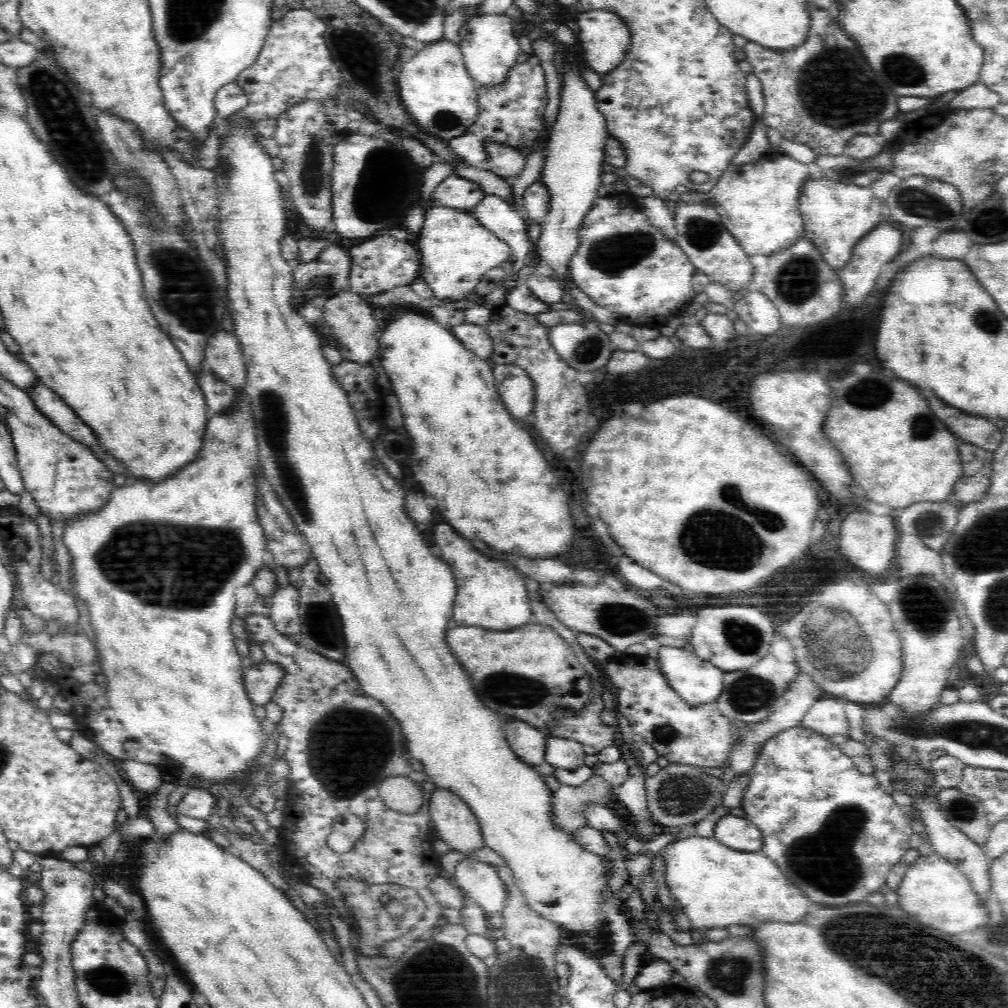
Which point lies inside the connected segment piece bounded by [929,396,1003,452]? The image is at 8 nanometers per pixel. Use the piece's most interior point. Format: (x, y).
(975, 429)

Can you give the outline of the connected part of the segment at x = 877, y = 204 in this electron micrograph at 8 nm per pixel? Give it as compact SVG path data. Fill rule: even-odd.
M818 176L812 178L804 184L802 196L798 211L801 213L802 220L805 221L805 237L814 243L816 250L822 255L822 259L830 267L841 269L853 256L853 248L860 242L866 234L874 231L885 218L884 200L878 198L870 186L861 187L857 184L844 184L838 181L830 180L826 177Z

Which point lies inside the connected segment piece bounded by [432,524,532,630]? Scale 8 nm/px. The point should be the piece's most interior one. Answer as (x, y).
(491, 595)

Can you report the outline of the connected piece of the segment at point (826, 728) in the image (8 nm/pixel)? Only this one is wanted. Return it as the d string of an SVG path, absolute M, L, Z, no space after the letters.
M818 698L802 718L800 726L823 735L847 734L850 730L848 718L844 711L845 699Z

